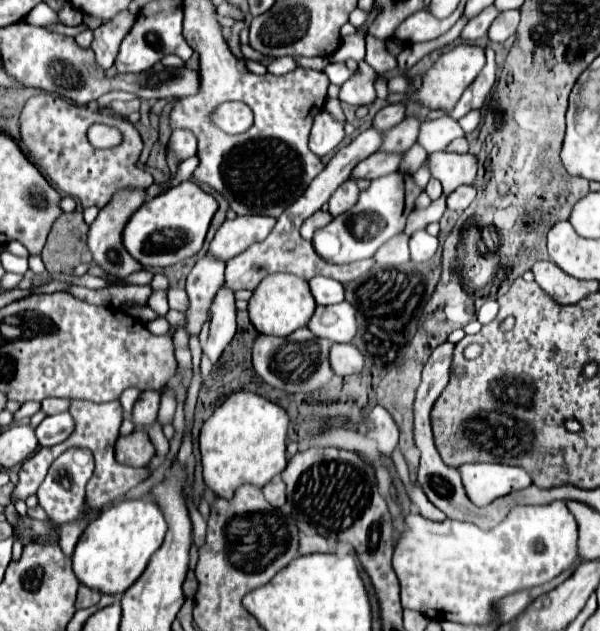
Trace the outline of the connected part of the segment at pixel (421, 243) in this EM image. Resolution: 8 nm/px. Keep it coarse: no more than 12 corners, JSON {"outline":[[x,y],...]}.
{"outline":[[415,231],[409,239],[411,259],[429,261],[439,247],[437,237]]}

